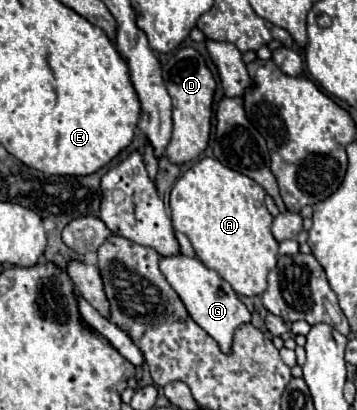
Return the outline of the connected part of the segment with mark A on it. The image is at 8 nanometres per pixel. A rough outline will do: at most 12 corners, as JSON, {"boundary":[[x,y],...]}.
{"boundary":[[202,158],[172,226],[238,294],[278,262],[264,188]]}

